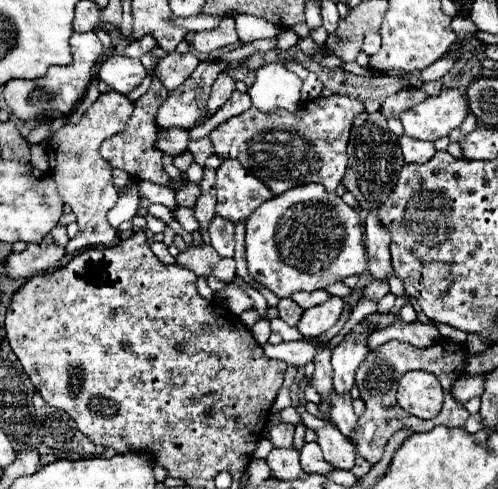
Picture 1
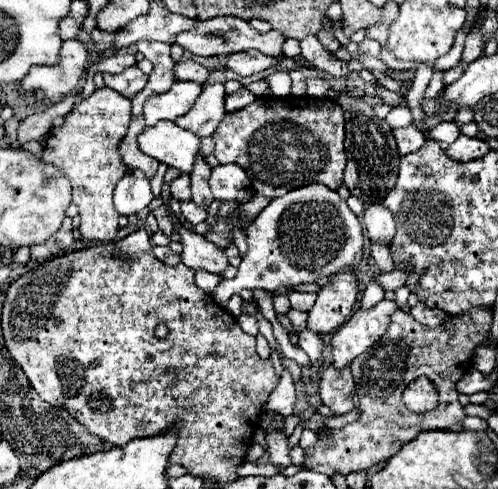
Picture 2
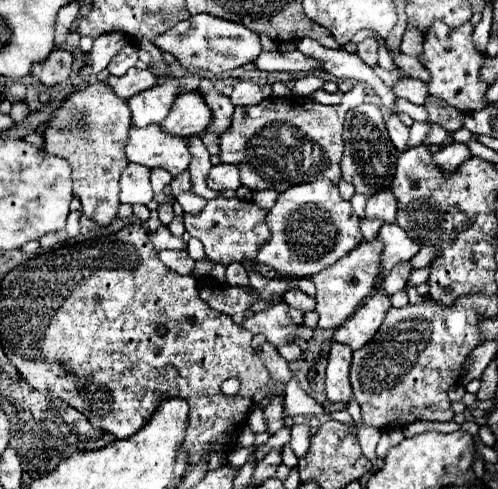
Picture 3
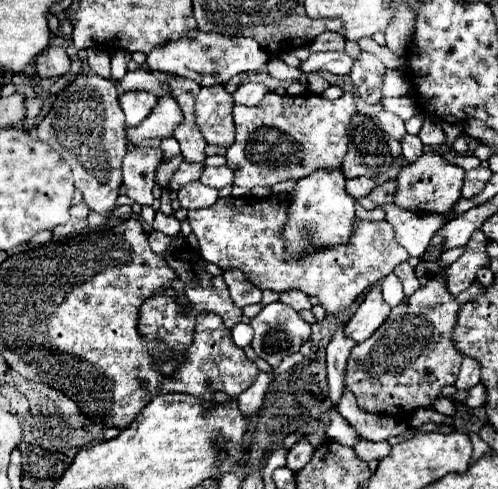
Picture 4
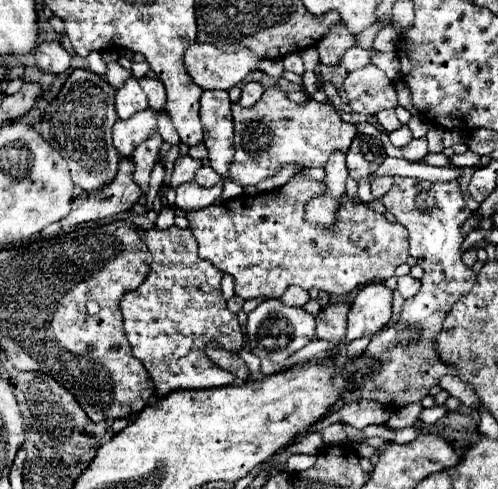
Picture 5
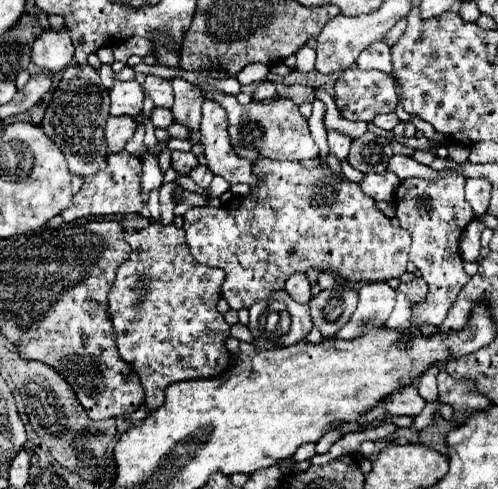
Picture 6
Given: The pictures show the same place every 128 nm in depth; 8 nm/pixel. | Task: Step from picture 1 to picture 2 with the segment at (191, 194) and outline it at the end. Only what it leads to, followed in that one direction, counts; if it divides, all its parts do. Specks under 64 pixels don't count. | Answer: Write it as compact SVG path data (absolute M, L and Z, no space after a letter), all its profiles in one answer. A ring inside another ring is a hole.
M180 174L172 184L170 184L170 194L184 202L184 200L190 200L190 176L188 174Z

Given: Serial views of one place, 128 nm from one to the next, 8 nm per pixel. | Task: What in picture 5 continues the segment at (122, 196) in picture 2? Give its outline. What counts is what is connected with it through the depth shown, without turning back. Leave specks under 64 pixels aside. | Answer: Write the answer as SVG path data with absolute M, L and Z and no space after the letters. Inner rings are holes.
M154 132L148 140L144 140L144 144L136 146L136 150L132 152L132 158L136 164L134 178L136 178L138 186L142 188L142 192L148 192L148 178L150 178L150 172L156 164L156 156L160 152L160 146L162 146L160 134Z

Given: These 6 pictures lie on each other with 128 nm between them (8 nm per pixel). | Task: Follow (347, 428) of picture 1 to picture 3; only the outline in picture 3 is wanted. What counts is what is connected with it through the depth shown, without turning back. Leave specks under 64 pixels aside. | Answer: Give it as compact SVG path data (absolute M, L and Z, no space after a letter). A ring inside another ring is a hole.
M332 344L326 368L326 394L330 402L346 402L352 398L352 388L348 380L352 360L352 348L346 344Z

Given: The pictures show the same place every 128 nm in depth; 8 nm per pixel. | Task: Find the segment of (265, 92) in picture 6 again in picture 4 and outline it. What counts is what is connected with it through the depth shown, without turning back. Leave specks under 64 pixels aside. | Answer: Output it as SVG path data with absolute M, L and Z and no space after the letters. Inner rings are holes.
M246 82L246 84L240 84L238 90L234 92L234 102L242 106L256 106L264 98L264 92L268 92L266 86Z

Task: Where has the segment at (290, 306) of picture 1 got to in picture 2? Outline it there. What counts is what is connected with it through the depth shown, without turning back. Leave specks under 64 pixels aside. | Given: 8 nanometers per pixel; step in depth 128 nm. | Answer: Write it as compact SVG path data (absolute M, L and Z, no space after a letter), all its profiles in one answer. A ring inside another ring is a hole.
M290 310L288 312L288 318L290 322L294 324L296 332L302 332L306 328L306 322L308 322L308 312L300 312L300 310Z

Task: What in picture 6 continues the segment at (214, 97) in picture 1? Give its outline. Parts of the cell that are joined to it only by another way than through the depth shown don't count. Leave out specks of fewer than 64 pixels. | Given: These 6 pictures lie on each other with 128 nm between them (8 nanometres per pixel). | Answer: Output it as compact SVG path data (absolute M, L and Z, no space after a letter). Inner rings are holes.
M110 116L104 128L104 136L106 136L106 144L108 144L108 152L120 152L124 150L126 142L132 138L136 130L136 120L130 116Z

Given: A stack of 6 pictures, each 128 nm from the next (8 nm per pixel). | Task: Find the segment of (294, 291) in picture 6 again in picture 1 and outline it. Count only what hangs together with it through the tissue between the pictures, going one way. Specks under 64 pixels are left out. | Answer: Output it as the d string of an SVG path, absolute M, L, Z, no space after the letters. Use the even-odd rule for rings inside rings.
M316 290L316 292L296 292L296 294L292 294L292 300L294 300L300 308L304 308L304 310L326 302L328 298L330 298L330 294L324 292L324 290Z

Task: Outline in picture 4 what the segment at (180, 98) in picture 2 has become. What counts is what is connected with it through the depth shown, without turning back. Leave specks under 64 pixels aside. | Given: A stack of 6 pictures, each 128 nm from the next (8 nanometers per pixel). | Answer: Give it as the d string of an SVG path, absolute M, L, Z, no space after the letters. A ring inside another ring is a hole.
M124 92L118 96L118 100L120 108L124 110L128 126L138 126L158 102L158 98L150 92Z

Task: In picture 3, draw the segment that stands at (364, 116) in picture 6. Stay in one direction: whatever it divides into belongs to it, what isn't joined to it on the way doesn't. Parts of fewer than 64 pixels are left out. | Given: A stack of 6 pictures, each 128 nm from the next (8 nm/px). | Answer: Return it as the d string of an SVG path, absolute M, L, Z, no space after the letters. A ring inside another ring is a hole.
M364 40L362 44L358 44L358 52L356 52L364 64L368 64L370 68L378 66L378 44L374 40Z

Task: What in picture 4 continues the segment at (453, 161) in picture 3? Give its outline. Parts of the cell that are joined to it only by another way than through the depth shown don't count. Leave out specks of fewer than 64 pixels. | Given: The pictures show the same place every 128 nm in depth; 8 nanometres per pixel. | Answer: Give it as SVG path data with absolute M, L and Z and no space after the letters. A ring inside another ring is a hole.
M424 152L416 164L404 166L396 178L396 196L394 204L404 210L420 210L424 214L448 214L454 210L454 204L460 200L460 190L464 182L464 168L448 162L444 156Z

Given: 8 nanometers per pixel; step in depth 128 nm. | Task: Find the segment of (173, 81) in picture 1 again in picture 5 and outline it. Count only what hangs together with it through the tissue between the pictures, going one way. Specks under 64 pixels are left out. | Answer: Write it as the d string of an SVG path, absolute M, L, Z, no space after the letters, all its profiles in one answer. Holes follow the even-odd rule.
M224 90L202 92L200 118L202 118L202 126L204 126L204 140L202 142L208 148L210 166L216 170L216 174L220 174L224 180L228 180L228 164L232 164L232 156L234 156L234 144L232 144L234 124L232 124L232 116L230 116L228 92L224 92Z

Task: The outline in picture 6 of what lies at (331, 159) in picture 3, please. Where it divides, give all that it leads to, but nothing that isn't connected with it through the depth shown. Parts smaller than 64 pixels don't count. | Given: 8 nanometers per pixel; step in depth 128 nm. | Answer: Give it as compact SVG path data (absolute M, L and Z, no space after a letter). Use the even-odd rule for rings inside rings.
M200 88L204 98L216 98L216 102L228 114L228 134L230 144L236 154L244 158L258 160L262 158L276 158L276 160L312 160L318 156L318 146L312 140L308 130L308 122L300 116L298 106L290 98L278 98L272 102L250 102L248 106L238 104L238 100L224 92L212 92L212 88Z

